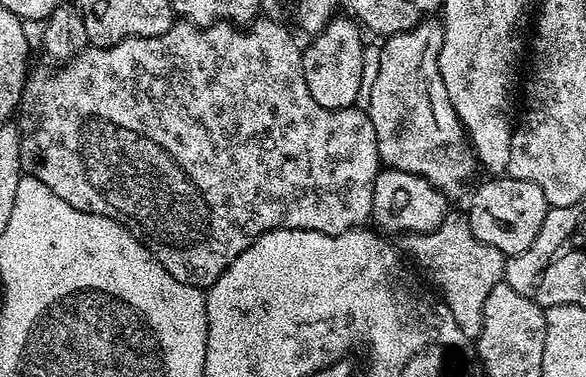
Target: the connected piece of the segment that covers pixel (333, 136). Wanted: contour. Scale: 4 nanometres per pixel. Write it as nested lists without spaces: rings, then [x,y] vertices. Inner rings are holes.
[[[257,17],[244,26],[237,25],[232,21],[221,21],[207,25],[197,25],[187,21],[176,21],[173,22],[170,29],[166,29],[161,35],[155,35],[149,39],[146,37],[130,37],[129,39],[118,41],[112,47],[89,46],[87,49],[81,51],[79,55],[74,56],[73,59],[69,59],[67,63],[57,66],[55,69],[57,71],[52,71],[49,75],[44,71],[34,72],[35,70],[33,70],[31,74],[25,78],[24,88],[20,91],[18,126],[21,135],[21,165],[23,170],[38,181],[42,181],[42,185],[46,185],[58,197],[62,197],[62,201],[66,201],[66,205],[74,205],[78,209],[89,211],[95,215],[111,215],[112,218],[118,220],[135,239],[143,243],[144,248],[168,270],[170,277],[178,277],[178,281],[182,281],[186,285],[194,285],[201,289],[211,287],[215,279],[218,278],[218,276],[220,276],[220,274],[222,274],[222,272],[224,272],[224,270],[228,268],[255,239],[262,237],[267,231],[277,231],[277,229],[281,227],[282,229],[317,231],[318,233],[326,233],[327,235],[337,235],[338,233],[346,233],[353,229],[363,228],[372,218],[374,181],[382,170],[382,164],[380,162],[376,138],[374,137],[374,125],[370,121],[367,110],[361,109],[356,105],[343,107],[342,109],[326,109],[322,105],[318,105],[318,101],[314,101],[314,97],[310,97],[310,89],[306,89],[306,77],[302,73],[301,44],[296,44],[295,37],[292,36],[282,24],[275,23],[272,19]]]

